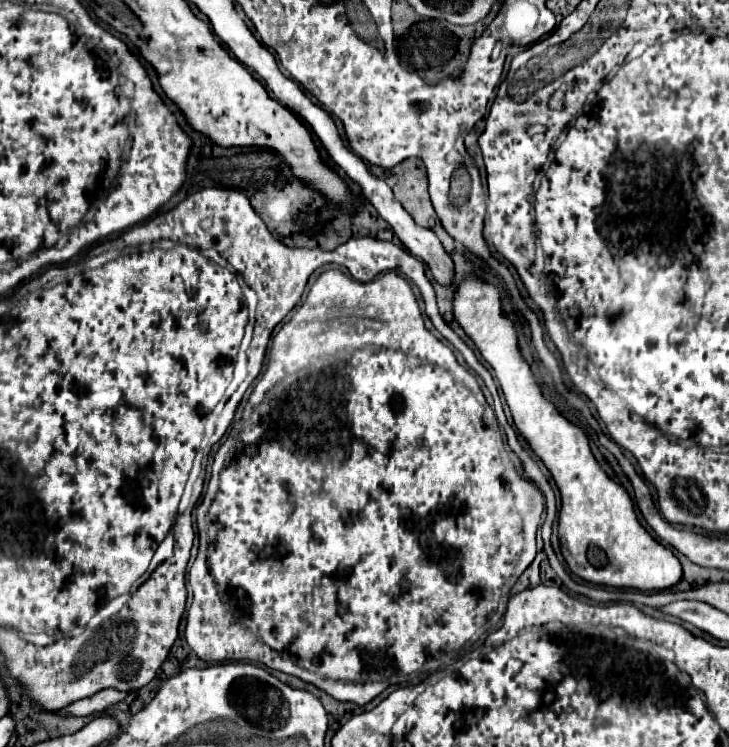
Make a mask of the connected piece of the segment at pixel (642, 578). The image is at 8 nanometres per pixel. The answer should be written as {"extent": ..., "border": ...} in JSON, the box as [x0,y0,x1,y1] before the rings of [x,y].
{"extent":[453,275,681,591],"border":[[[467,275],[463,281],[455,287],[453,293],[453,317],[461,325],[461,329],[471,337],[471,341],[477,345],[481,357],[493,367],[493,373],[503,389],[505,401],[511,409],[511,415],[515,419],[517,429],[527,437],[531,449],[541,457],[545,467],[549,467],[559,493],[561,493],[561,511],[559,511],[559,541],[561,541],[561,553],[569,565],[569,569],[579,575],[581,579],[597,585],[609,585],[609,587],[631,587],[631,589],[643,589],[643,591],[663,591],[681,581],[681,565],[679,559],[673,555],[671,549],[659,545],[639,523],[635,515],[633,501],[629,493],[617,485],[595,461],[587,435],[567,421],[555,405],[543,395],[539,381],[531,375],[531,367],[525,363],[525,359],[519,353],[519,339],[517,331],[513,327],[513,321],[505,317],[501,309],[499,289],[495,285],[485,283],[477,275]]]}

